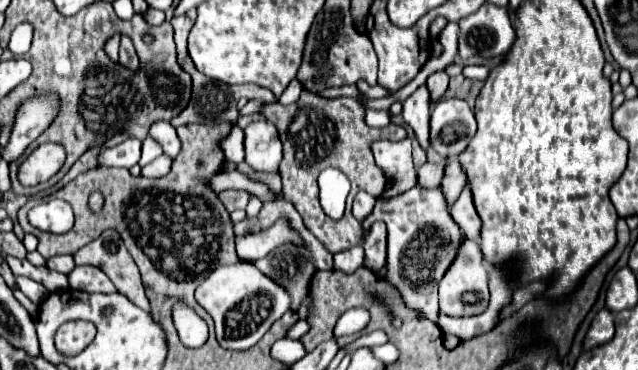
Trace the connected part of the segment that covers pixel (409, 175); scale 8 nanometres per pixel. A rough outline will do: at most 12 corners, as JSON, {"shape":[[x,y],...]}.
{"shape":[[410,139],[372,145],[386,175],[382,197],[396,197],[418,183]]}

